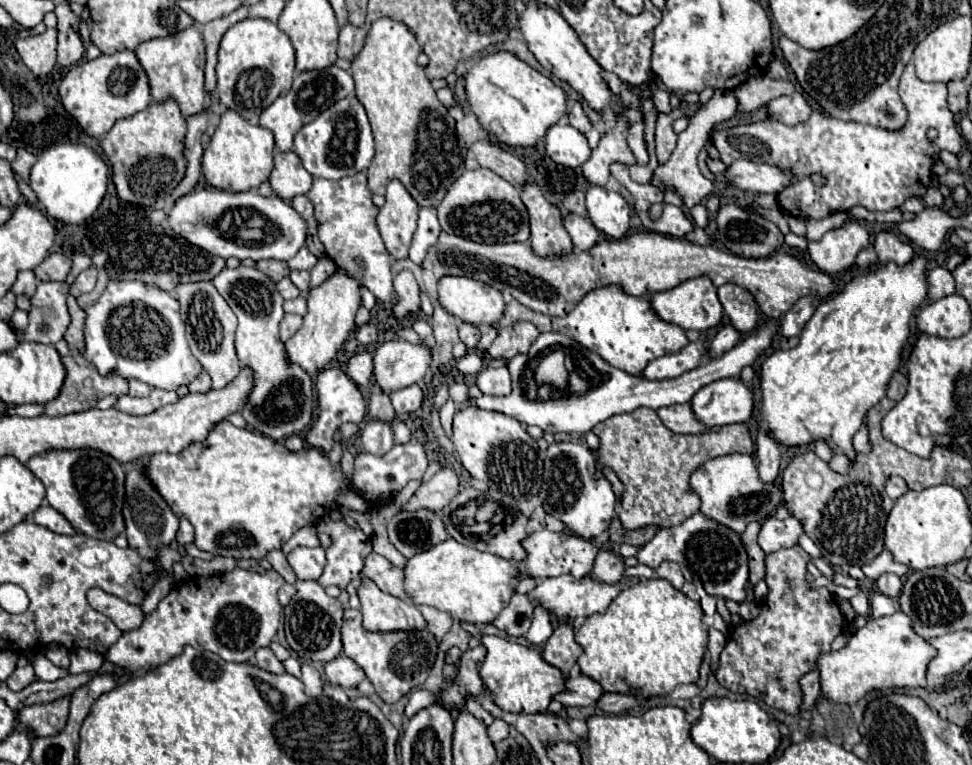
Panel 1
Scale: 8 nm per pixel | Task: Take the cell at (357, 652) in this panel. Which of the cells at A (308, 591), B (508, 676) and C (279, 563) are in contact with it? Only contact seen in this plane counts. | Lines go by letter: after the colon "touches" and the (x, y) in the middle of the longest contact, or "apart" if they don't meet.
A: touches (340, 630)
B: apart
C: apart

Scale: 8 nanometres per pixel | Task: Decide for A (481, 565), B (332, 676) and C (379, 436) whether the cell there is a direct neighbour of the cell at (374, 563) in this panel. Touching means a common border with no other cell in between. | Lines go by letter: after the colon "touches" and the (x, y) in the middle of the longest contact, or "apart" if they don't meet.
A: touches (402, 583)
B: apart
C: apart

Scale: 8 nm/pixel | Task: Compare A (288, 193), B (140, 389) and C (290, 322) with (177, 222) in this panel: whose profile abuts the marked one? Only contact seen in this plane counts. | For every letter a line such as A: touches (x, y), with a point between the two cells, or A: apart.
A: touches (281, 197)
B: apart
C: apart

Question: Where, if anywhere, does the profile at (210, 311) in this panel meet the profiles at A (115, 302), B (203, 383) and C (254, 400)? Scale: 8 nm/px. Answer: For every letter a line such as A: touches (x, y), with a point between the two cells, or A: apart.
A: touches (185, 332)
B: touches (209, 376)
C: touches (236, 319)

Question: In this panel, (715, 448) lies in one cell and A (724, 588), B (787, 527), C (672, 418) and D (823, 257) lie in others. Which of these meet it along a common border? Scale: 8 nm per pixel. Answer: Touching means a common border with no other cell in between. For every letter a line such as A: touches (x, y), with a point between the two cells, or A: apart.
A: touches (679, 523)
B: apart
C: touches (675, 431)
D: apart

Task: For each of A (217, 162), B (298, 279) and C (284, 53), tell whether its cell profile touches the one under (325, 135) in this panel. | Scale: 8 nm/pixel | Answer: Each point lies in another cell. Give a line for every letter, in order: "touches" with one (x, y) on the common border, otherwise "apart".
A: apart
B: apart
C: apart

